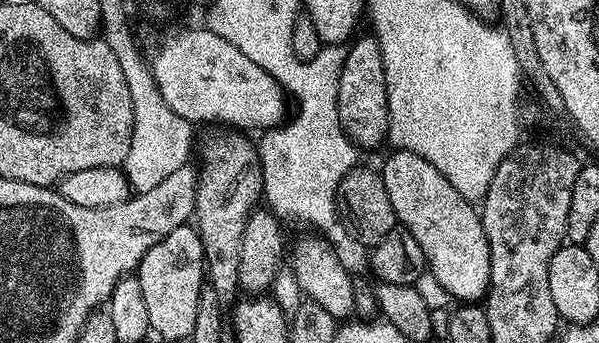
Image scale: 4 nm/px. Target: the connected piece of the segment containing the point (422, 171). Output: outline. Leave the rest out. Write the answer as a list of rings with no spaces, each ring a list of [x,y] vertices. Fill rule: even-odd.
[[[404,148],[392,151],[393,155],[385,162],[385,167],[380,167],[379,173],[383,184],[387,184],[387,196],[391,196],[391,208],[395,208],[397,221],[415,240],[425,253],[428,273],[433,273],[433,278],[461,304],[473,304],[484,299],[489,292],[489,273],[491,272],[491,256],[487,236],[483,232],[483,224],[478,207],[472,202],[462,200],[459,192],[455,192],[455,184],[435,168],[423,156]]]

